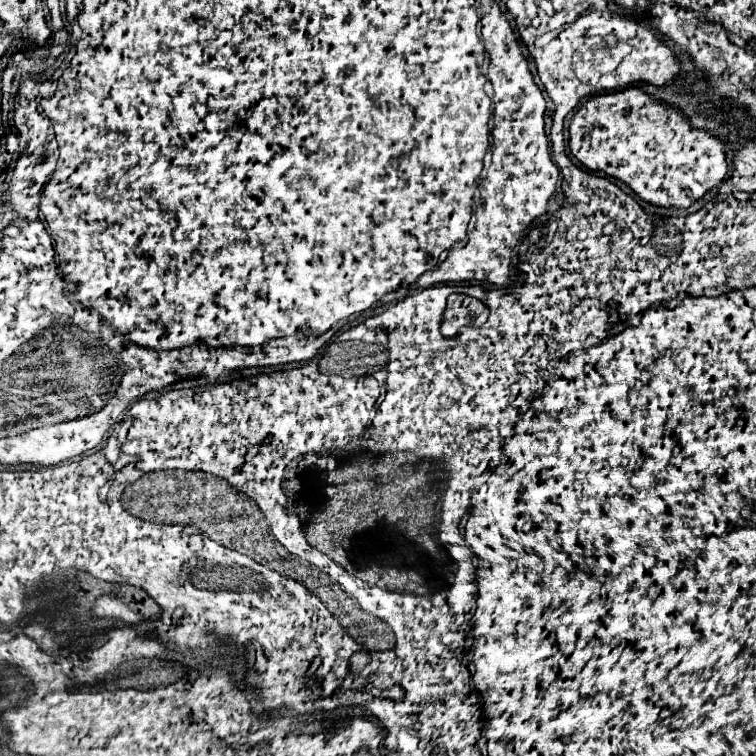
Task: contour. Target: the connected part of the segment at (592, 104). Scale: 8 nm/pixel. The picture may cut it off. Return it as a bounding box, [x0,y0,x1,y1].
[571,86,729,208]

